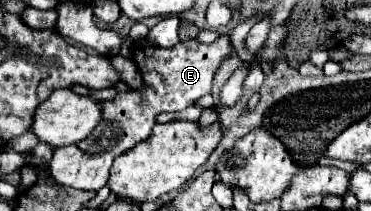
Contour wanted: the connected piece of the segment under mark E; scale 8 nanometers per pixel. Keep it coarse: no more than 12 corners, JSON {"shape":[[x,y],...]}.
{"shape":[[227,39],[133,41],[143,87],[49,161],[65,187],[99,191],[155,117],[209,95]]}

